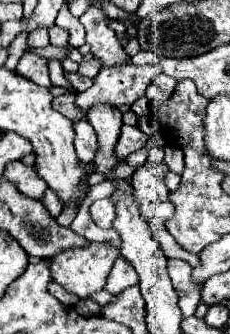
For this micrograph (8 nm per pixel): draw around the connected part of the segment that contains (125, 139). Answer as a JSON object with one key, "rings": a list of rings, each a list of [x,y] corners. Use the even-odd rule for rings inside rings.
{"rings":[[[122,126],[122,134],[120,134],[120,140],[116,144],[116,154],[122,160],[126,160],[132,152],[144,148],[146,140],[148,140],[148,136],[142,130],[138,130],[136,126]]]}

